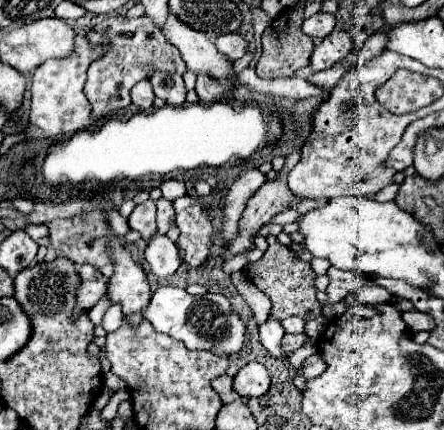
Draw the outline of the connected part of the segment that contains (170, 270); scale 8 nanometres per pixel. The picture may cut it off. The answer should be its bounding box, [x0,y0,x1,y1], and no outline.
[144,233,180,279]

